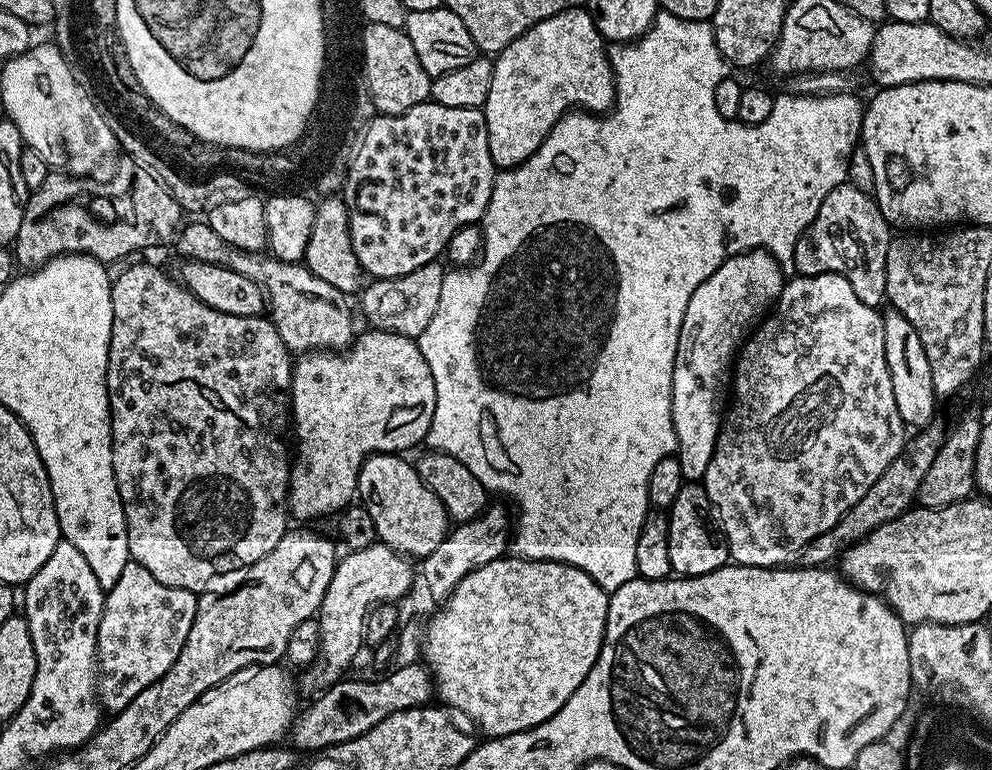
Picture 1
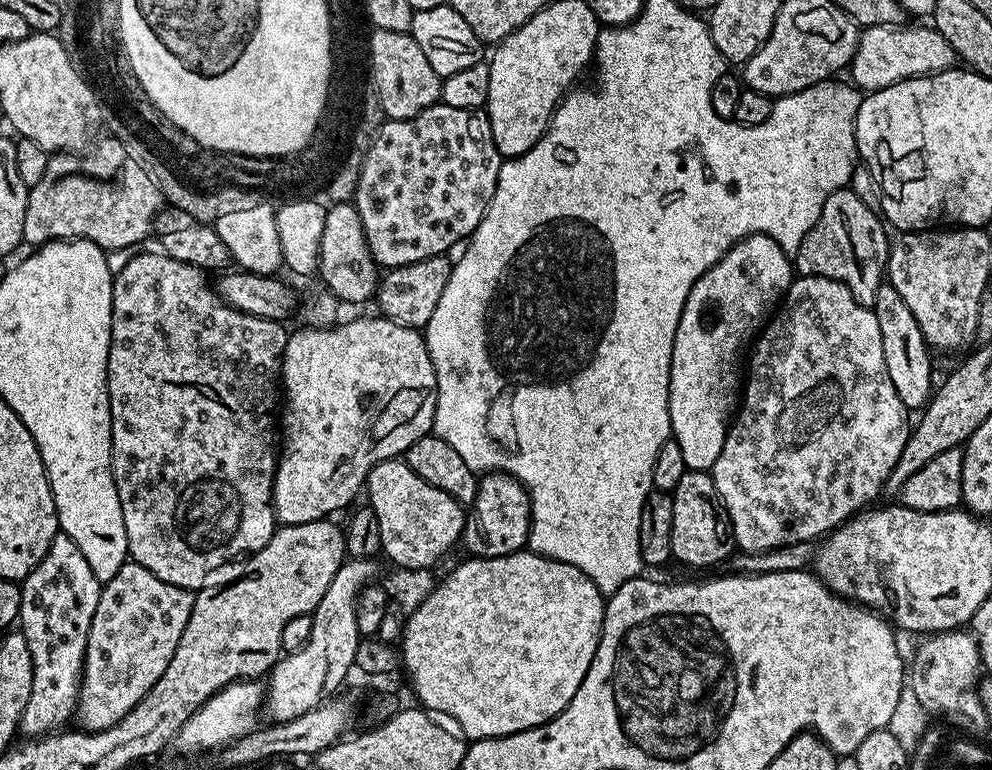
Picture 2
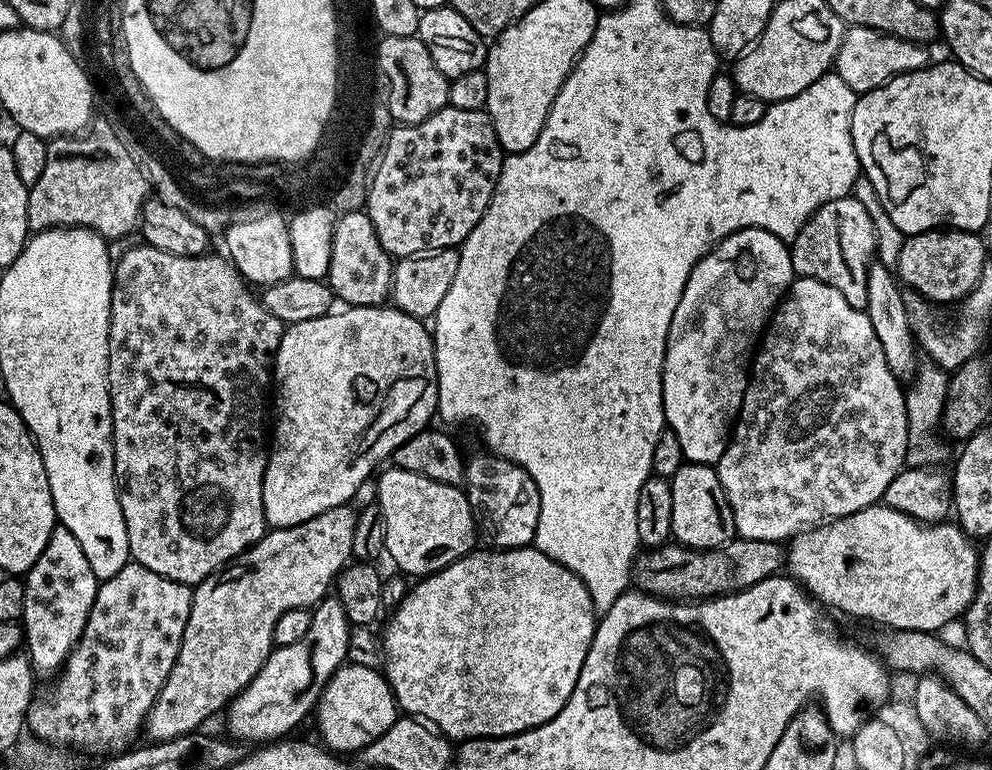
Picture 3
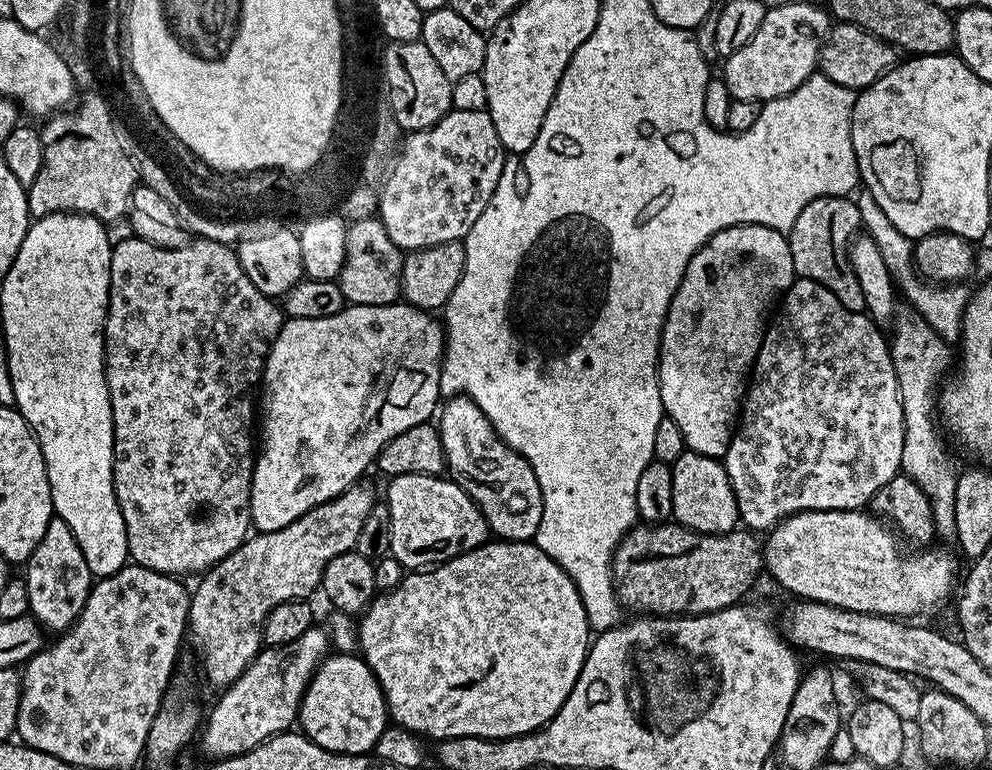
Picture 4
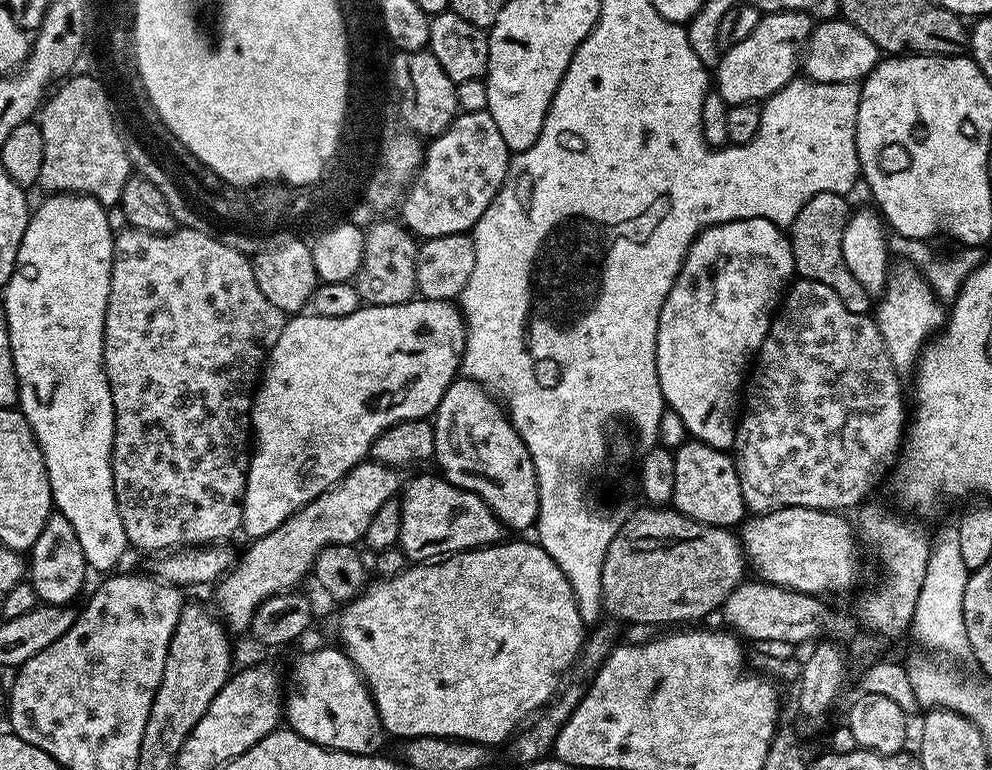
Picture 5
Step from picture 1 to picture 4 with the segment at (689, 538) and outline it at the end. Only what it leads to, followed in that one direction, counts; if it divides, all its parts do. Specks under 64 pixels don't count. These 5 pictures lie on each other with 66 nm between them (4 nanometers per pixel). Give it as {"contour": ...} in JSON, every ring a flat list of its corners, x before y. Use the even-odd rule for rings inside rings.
{"contour":[[684,451,672,465,674,478,675,523,695,532,705,532,720,536,731,532,741,523,736,495,723,463,717,457,703,456,697,452]]}

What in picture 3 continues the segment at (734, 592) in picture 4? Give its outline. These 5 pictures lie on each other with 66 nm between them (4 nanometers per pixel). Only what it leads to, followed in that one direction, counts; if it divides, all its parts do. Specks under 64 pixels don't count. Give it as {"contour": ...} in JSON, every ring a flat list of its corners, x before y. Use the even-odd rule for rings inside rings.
{"contour":[[733,538,726,550,718,548,685,548,669,542,651,549,644,560,644,569,637,571,634,584,639,591,651,592,665,600,695,602,726,592,740,592,766,578,777,575,785,567,786,548,781,541,741,540]]}

